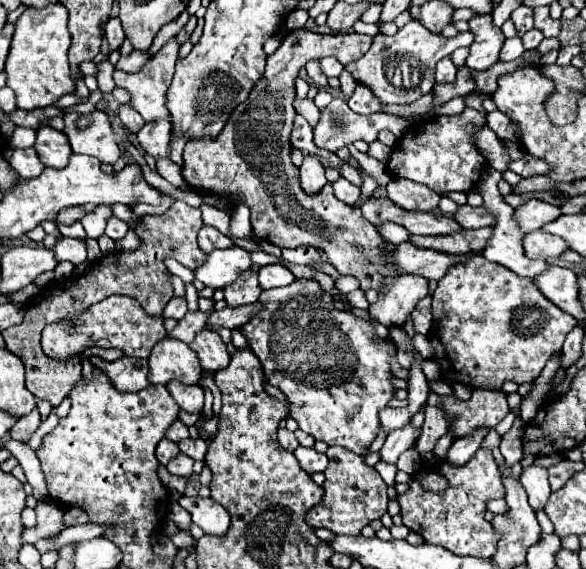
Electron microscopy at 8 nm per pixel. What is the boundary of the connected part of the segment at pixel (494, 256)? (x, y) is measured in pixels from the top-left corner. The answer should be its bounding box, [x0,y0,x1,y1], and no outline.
[476,167,548,277]

